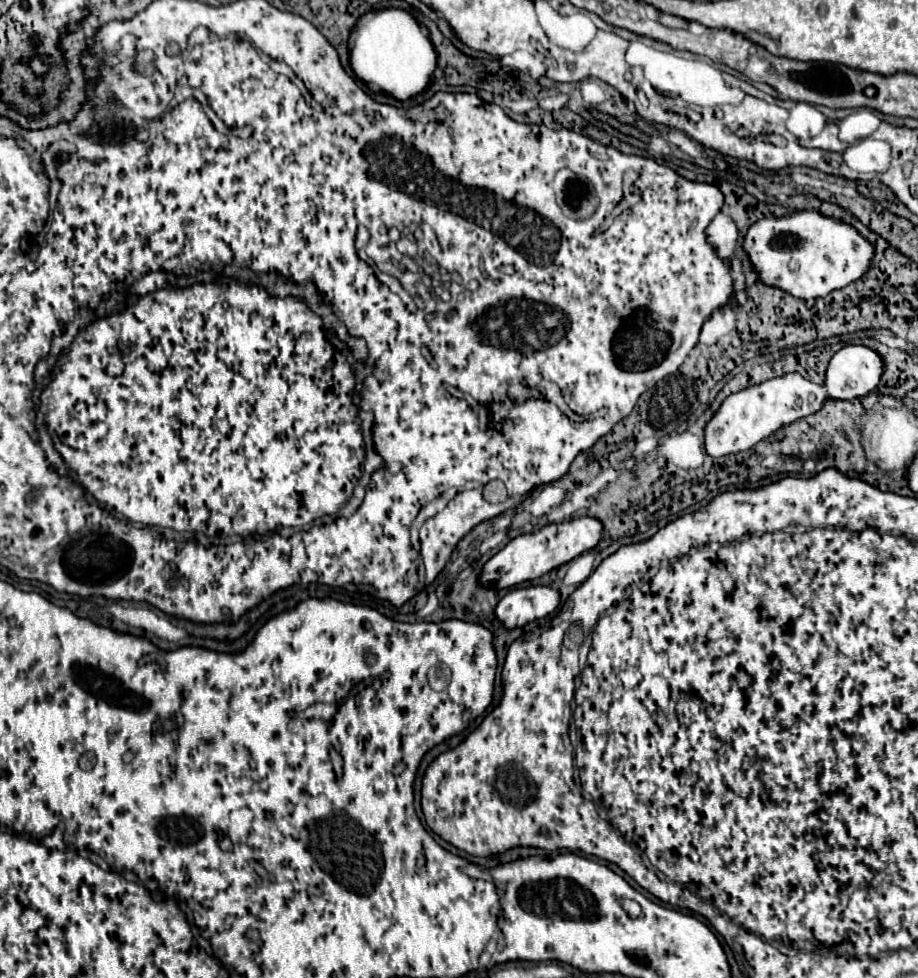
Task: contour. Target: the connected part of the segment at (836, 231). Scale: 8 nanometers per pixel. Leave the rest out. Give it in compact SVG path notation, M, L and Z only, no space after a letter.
M805 209L805 211L791 213L791 215L757 221L755 225L749 227L743 247L755 271L759 273L761 281L767 281L767 285L775 285L801 299L825 297L835 289L847 287L849 283L861 279L871 269L871 263L875 257L875 243L867 241L851 223L827 217L815 209Z

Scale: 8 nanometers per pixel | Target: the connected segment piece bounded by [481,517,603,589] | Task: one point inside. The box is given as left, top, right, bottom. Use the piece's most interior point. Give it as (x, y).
(530, 555)

